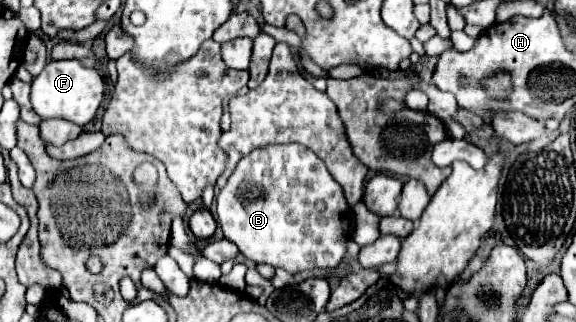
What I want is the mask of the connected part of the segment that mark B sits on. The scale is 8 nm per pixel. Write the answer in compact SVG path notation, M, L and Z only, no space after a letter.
M298 143L258 147L246 155L236 165L228 183L220 189L216 197L216 213L224 237L254 263L268 263L288 273L298 273L306 269L334 269L346 255L346 241L350 237L352 221L342 187L334 181L324 161Z

